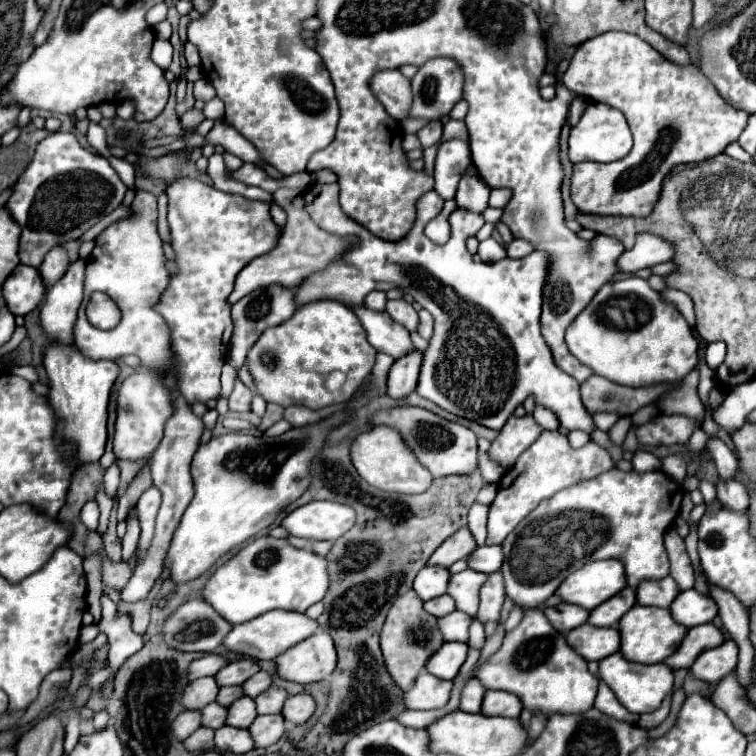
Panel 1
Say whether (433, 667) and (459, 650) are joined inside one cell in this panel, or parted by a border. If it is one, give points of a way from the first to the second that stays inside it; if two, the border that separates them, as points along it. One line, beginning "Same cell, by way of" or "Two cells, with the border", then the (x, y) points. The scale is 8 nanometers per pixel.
Same cell, by way of (442, 659)

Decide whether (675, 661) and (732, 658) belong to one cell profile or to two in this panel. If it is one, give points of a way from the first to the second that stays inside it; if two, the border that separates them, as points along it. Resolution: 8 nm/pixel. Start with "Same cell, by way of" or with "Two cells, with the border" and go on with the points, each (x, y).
Two cells, with the border (689, 670), (689, 668), (693, 665), (693, 662), (696, 661), (696, 659), (704, 651), (721, 645), (725, 640)

